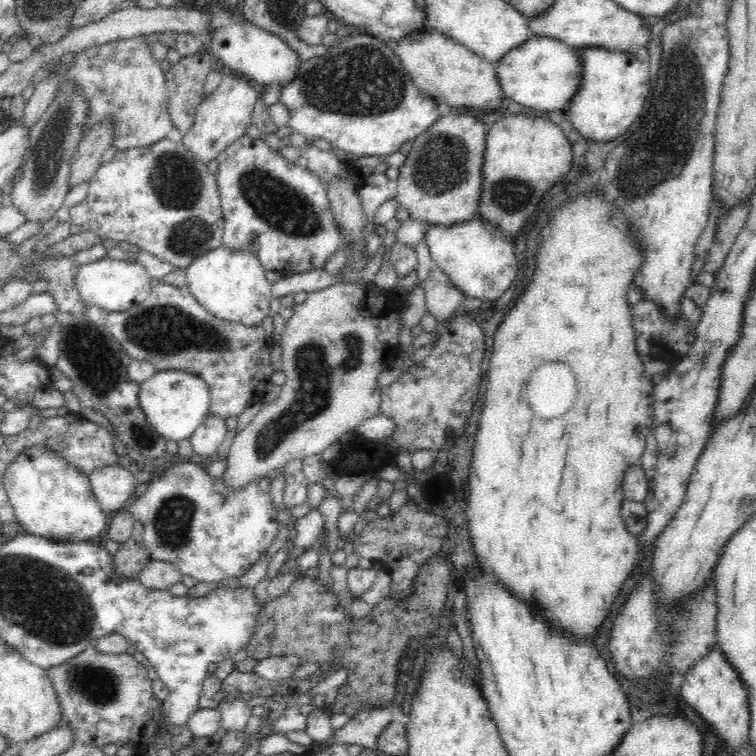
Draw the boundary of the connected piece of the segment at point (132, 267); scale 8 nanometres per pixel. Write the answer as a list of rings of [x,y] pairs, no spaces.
[[[102,257],[96,262],[82,264],[75,270],[75,288],[86,304],[103,308],[109,313],[124,312],[146,300],[154,279],[140,263],[131,259],[116,260]]]

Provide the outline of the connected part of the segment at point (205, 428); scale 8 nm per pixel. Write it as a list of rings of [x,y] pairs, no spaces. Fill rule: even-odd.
[[[210,413],[205,422],[202,422],[189,438],[197,457],[214,455],[215,450],[222,444],[227,430],[226,420]]]

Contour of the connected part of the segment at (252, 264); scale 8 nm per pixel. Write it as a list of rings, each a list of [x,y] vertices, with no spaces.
[[[222,245],[209,250],[205,255],[198,256],[184,269],[190,292],[202,306],[218,318],[248,326],[259,325],[265,316],[270,315],[270,300],[273,298],[271,284],[266,279],[266,270],[252,249],[254,249],[252,246],[244,249],[232,249]]]

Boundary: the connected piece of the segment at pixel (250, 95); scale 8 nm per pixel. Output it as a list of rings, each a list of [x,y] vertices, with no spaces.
[[[226,71],[222,82],[198,106],[196,120],[194,120],[194,124],[192,124],[192,128],[188,132],[189,134],[182,139],[183,144],[202,162],[208,164],[208,162],[214,161],[232,142],[247,135],[247,130],[253,125],[252,112],[254,112],[254,106],[258,100],[259,92],[254,89],[252,82],[249,82],[245,77],[236,78],[230,71]]]

